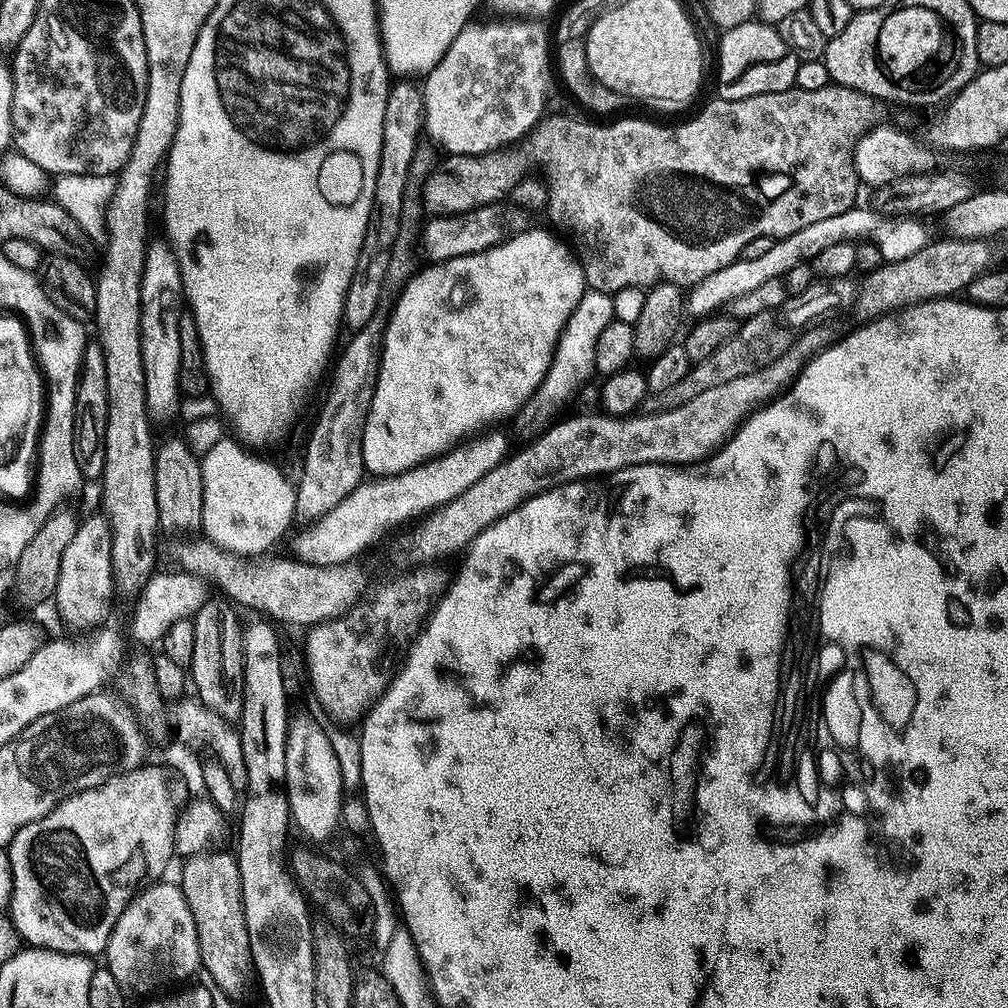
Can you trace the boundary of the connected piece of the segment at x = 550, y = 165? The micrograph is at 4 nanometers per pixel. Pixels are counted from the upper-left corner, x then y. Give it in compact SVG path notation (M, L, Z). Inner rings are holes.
M831 83L822 90L802 90L793 86L785 92L754 94L741 100L713 98L693 120L688 120L685 124L655 124L652 120L616 119L611 122L587 124L584 120L571 120L568 116L556 116L553 120L544 118L527 133L526 140L532 144L526 145L525 148L505 146L494 152L484 152L480 156L449 155L444 158L448 160L442 161L429 174L428 181L424 184L424 204L429 208L429 213L452 216L455 212L469 212L487 204L503 201L503 196L505 199L511 193L512 187L529 175L529 160L534 167L544 171L543 183L548 194L546 213L548 212L549 218L552 219L551 227L570 241L584 271L584 283L589 289L611 294L618 290L626 290L626 286L647 290L657 282L691 286L702 282L704 278L710 278L710 274L714 274L716 270L722 270L735 260L741 259L746 242L754 242L754 238L789 236L794 234L794 230L802 230L802 226L811 226L821 218L834 218L834 214L850 210L857 203L856 191L861 191L862 188L860 178L856 175L856 144L881 123L880 106L881 101L873 96Z

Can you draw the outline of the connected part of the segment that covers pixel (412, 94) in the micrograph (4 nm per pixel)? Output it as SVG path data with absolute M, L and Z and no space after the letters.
M396 82L389 87L388 97L386 98L386 118L382 122L382 154L378 158L378 178L374 182L374 202L372 203L372 209L370 210L370 218L368 219L368 225L366 226L366 234L362 238L362 250L358 254L358 266L354 266L354 274L350 278L350 286L346 290L346 298L344 299L344 318L342 321L343 327L347 329L349 333L357 332L362 330L362 326L366 326L366 322L370 322L370 318L374 316L376 311L381 309L380 305L380 290L382 286L384 287L385 280L388 276L388 253L392 251L392 246L394 242L399 239L400 233L400 218L404 214L404 190L407 188L408 184L408 174L412 168L412 154L416 150L416 122L418 126L418 121L423 117L424 114L424 94L419 87L416 88L415 83L412 82Z

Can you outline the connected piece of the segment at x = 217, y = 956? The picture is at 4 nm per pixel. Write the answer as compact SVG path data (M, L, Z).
M209 850L201 852L198 856L187 857L183 861L184 869L180 872L178 883L184 892L186 906L190 906L190 914L198 930L198 950L203 971L208 971L208 976L215 987L233 998L241 998L248 992L248 987L254 984L254 969L252 955L250 954L250 938L246 930L244 917L244 903L242 902L242 878L238 870L238 862L231 851Z

